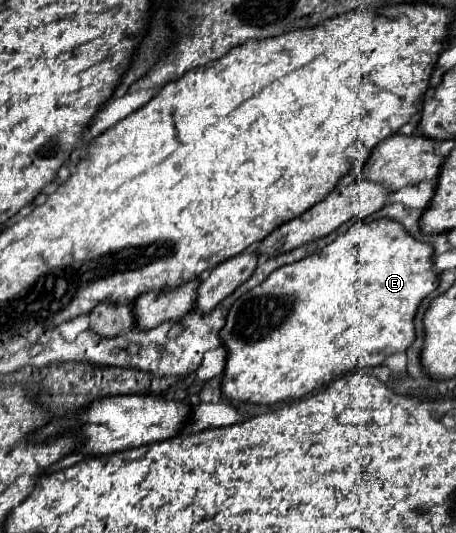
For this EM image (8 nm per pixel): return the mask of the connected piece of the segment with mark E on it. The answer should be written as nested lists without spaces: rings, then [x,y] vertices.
[[[373,220],[369,222],[361,222],[361,224],[353,224],[345,234],[337,236],[329,246],[325,246],[323,250],[315,252],[309,258],[303,258],[295,264],[289,266],[281,266],[279,270],[271,272],[271,276],[261,282],[259,286],[255,286],[253,290],[249,290],[247,294],[243,294],[229,310],[225,326],[221,330],[221,342],[227,348],[227,362],[225,362],[225,372],[223,372],[223,380],[221,380],[221,394],[225,398],[229,398],[231,402],[247,402],[247,404],[259,404],[259,406],[271,406],[283,400],[297,400],[303,398],[311,392],[315,392],[319,386],[339,378],[341,374],[347,374],[349,370],[357,370],[357,368],[371,368],[371,366],[379,366],[385,362],[387,356],[395,354],[395,352],[405,352],[409,348],[409,344],[415,338],[415,326],[413,326],[413,316],[421,304],[421,300],[431,294],[437,288],[437,274],[433,274],[433,248],[425,242],[415,240],[399,222],[395,220]]]

